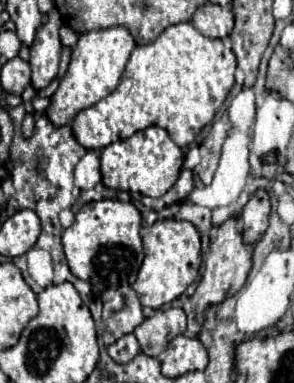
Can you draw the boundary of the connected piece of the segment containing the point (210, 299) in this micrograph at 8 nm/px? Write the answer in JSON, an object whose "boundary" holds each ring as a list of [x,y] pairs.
{"boundary":[[[238,218],[236,220],[226,220],[220,228],[218,234],[214,238],[214,242],[210,244],[210,254],[206,258],[206,270],[204,276],[196,288],[196,292],[189,297],[183,305],[183,310],[187,316],[187,331],[190,336],[196,336],[198,330],[202,328],[204,322],[204,310],[210,304],[222,302],[228,296],[234,296],[246,282],[248,272],[252,268],[252,244],[244,244],[242,236],[240,236],[240,228],[238,228]]]}

